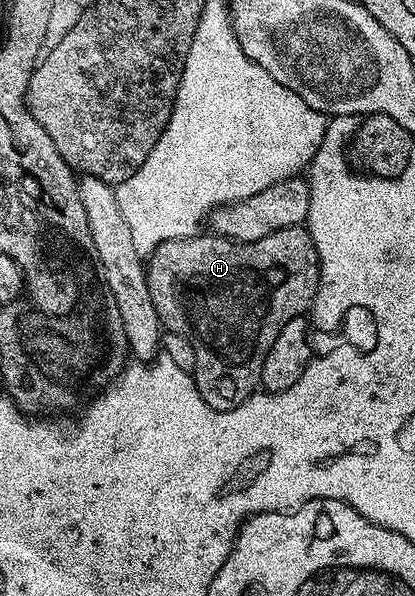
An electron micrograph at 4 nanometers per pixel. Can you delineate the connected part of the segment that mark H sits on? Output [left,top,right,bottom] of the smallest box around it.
[146,226,320,410]

